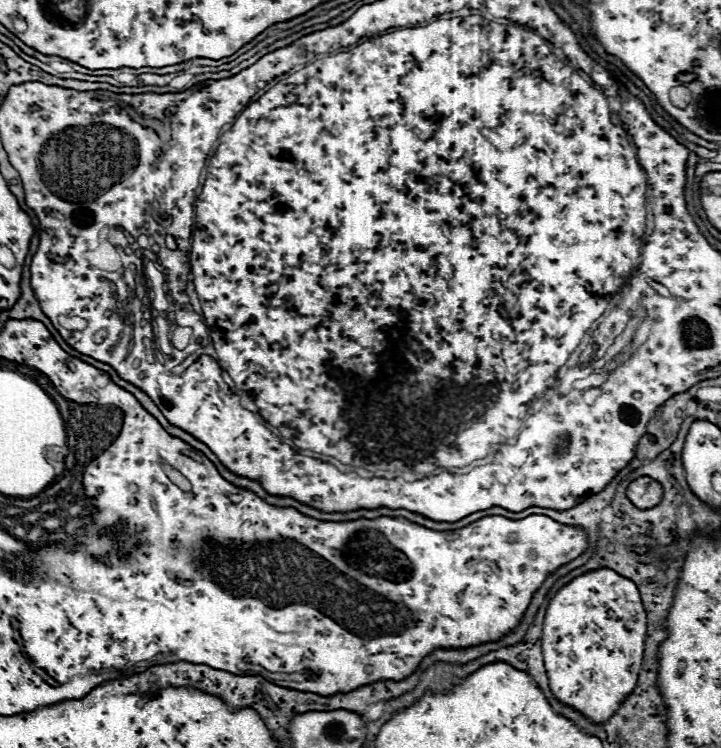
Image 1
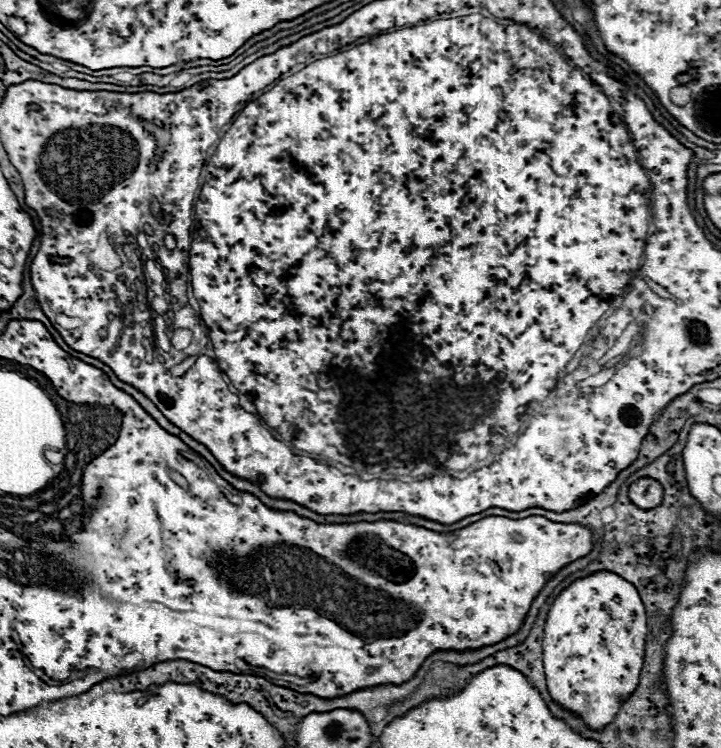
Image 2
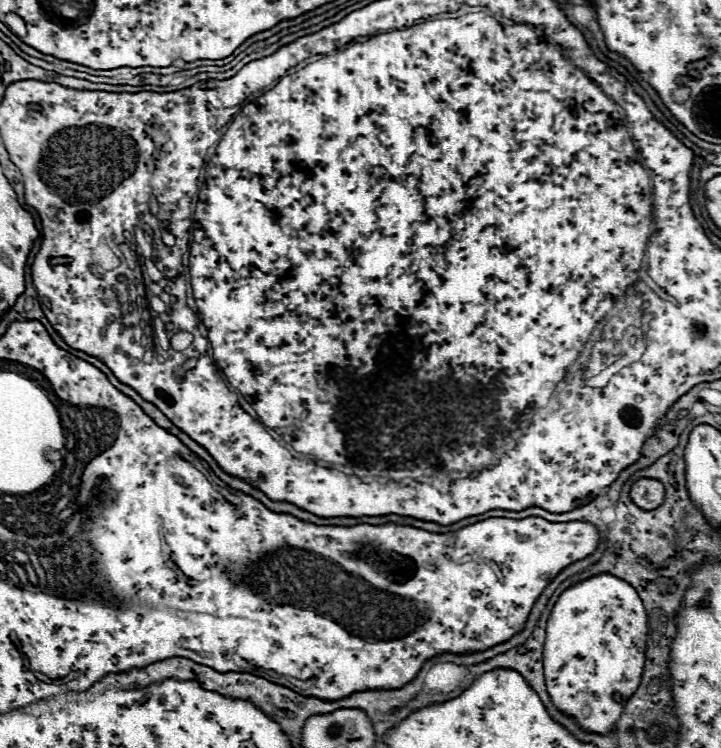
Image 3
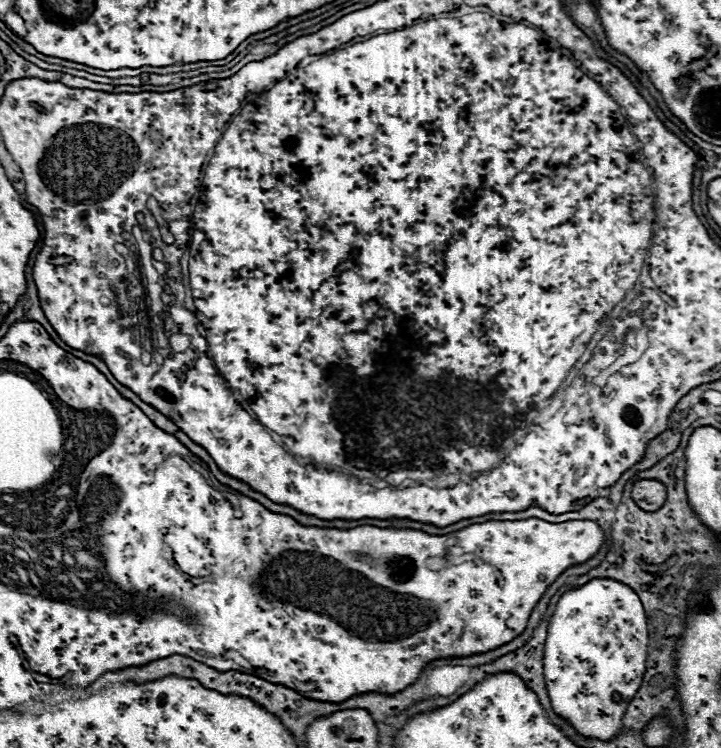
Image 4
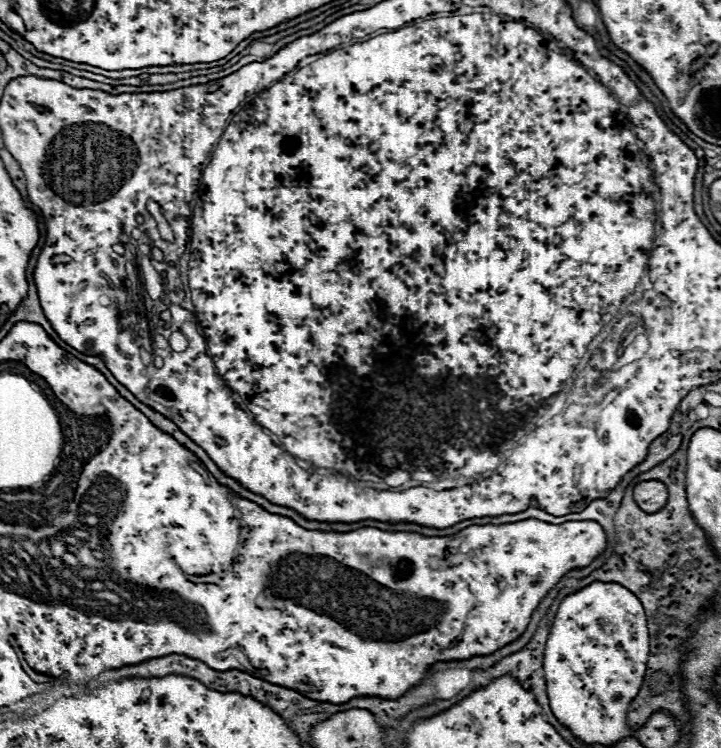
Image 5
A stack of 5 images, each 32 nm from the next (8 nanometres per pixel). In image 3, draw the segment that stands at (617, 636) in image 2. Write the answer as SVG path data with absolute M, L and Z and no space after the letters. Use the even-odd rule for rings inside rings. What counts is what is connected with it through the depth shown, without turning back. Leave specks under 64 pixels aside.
M598 574L566 588L550 612L544 640L546 686L556 708L574 716L574 720L588 732L610 732L618 716L622 714L624 702L636 692L640 684L646 652L646 634L648 626L642 600L628 582L612 574Z

